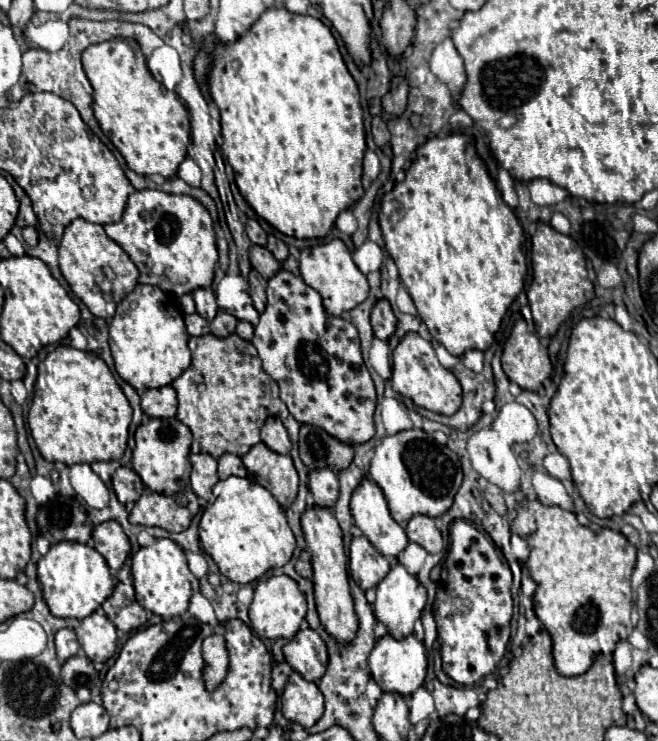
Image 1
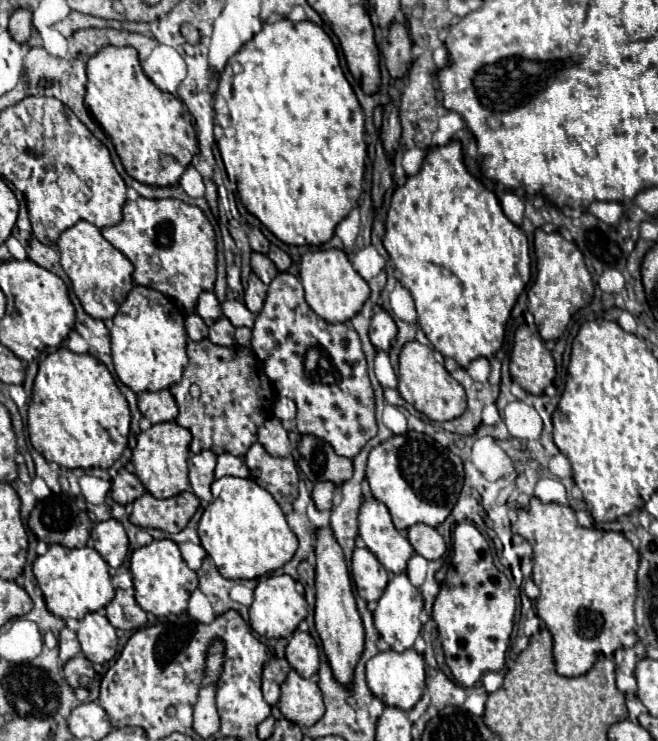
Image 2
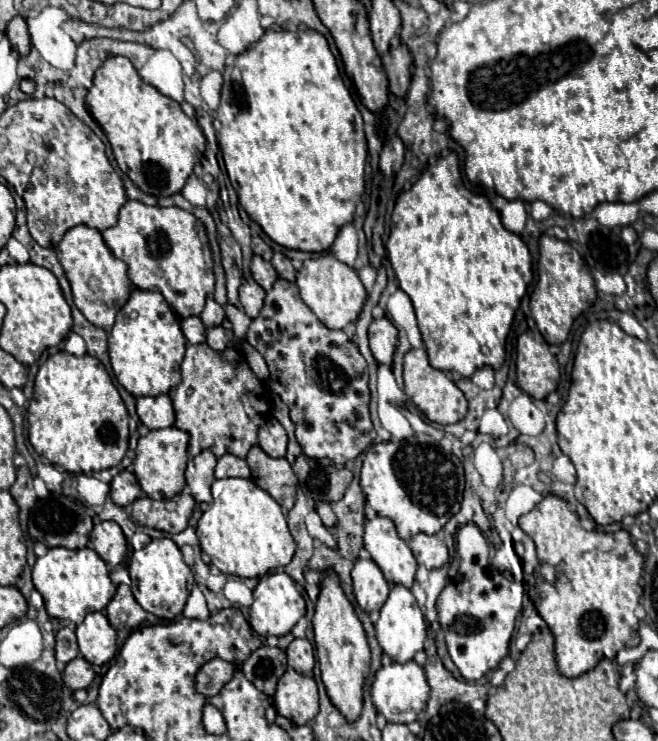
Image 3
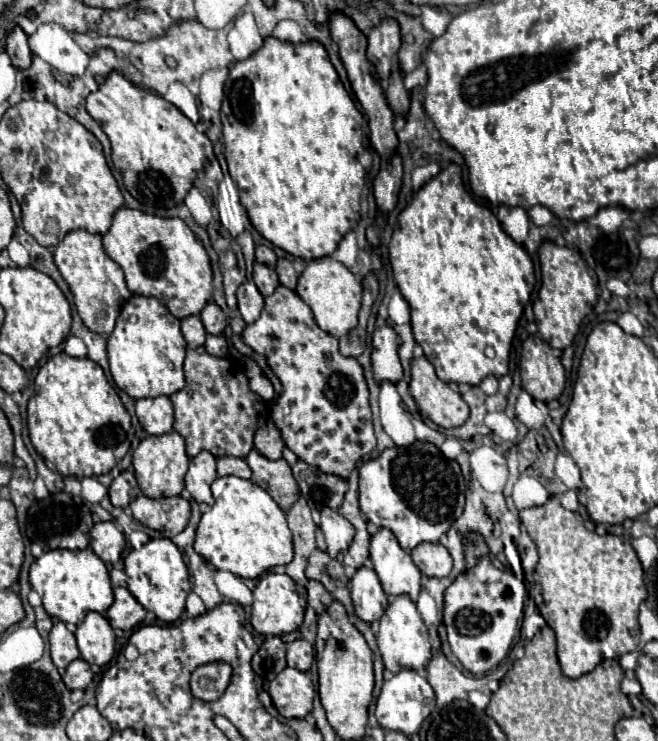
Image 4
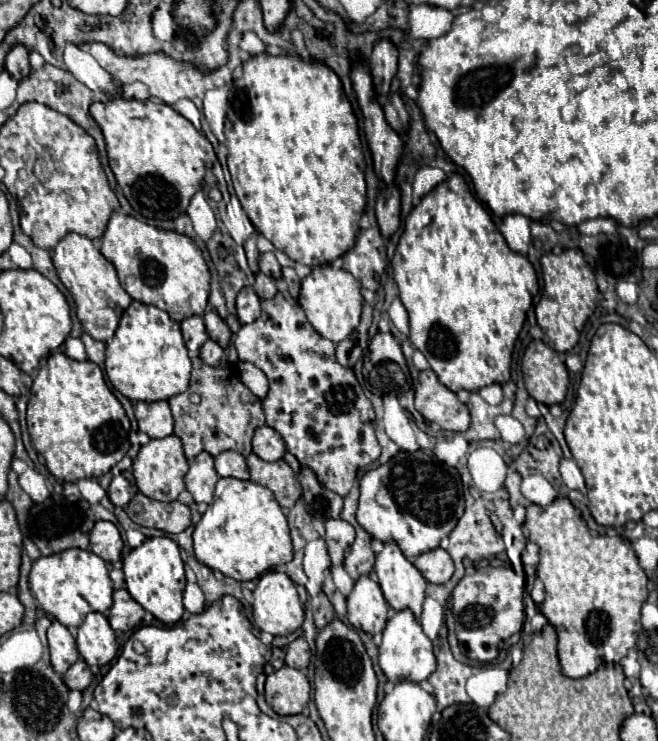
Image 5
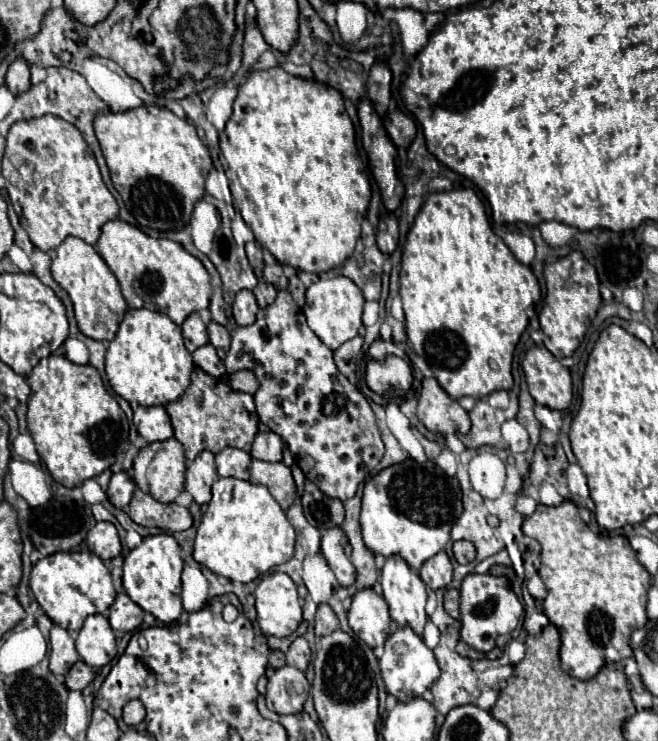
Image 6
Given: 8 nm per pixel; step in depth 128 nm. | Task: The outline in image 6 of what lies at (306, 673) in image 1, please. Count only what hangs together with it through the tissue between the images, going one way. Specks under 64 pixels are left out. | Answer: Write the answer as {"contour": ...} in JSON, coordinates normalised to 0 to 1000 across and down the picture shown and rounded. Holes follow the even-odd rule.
{"contour":[[[453,858],[444,869],[441,869],[441,877],[435,880],[435,893],[438,893],[438,899],[447,899],[447,901],[453,901],[453,904],[465,904],[468,901],[468,893],[471,893],[471,872],[468,872],[468,866],[459,861],[459,858]]]}

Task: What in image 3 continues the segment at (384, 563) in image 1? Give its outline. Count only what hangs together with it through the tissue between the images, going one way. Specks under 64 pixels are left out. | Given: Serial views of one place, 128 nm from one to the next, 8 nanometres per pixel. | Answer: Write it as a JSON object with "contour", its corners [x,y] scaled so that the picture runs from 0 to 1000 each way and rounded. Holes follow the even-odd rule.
{"contour":[[[544,753],[535,767],[535,783],[538,783],[538,804],[544,818],[559,829],[578,823],[584,810],[590,807],[593,791],[581,777],[574,761],[568,756]]]}

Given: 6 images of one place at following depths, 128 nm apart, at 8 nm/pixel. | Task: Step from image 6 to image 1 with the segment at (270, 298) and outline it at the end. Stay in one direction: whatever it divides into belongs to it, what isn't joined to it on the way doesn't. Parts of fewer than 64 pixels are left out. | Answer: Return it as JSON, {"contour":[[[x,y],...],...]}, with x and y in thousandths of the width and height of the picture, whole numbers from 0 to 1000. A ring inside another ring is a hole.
{"contour":[[[383,332],[380,335],[380,354],[389,367],[395,367],[404,378],[410,378],[429,359],[426,354],[398,332]]]}

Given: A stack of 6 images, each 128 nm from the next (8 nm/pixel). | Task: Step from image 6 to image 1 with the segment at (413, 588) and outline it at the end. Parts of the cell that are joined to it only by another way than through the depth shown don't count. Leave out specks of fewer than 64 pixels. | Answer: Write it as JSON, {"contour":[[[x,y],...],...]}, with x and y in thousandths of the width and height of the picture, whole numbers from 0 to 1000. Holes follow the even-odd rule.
{"contour":[[[559,645],[535,667],[538,707],[562,729],[562,734],[587,753],[602,753],[617,737],[620,723],[614,713],[593,696],[581,661]]]}

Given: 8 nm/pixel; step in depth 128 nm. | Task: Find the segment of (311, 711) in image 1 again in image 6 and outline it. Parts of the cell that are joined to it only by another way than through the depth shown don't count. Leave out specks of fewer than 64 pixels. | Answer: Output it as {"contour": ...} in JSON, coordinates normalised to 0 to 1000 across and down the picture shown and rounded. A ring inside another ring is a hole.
{"contour":[[[432,899],[407,915],[404,953],[419,964],[456,961],[468,939],[468,931],[471,931],[471,923],[465,912],[453,901]]]}

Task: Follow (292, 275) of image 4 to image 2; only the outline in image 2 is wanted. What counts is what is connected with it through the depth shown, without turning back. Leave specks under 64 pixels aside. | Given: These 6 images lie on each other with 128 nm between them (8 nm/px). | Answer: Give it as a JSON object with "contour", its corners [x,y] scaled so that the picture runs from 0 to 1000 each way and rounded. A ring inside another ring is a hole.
{"contour":[[[410,332],[407,348],[410,348],[410,351],[419,356],[419,362],[422,362],[426,367],[435,367],[435,364],[444,359],[444,351],[441,351],[441,345],[438,345],[432,337],[426,337],[422,332]]]}

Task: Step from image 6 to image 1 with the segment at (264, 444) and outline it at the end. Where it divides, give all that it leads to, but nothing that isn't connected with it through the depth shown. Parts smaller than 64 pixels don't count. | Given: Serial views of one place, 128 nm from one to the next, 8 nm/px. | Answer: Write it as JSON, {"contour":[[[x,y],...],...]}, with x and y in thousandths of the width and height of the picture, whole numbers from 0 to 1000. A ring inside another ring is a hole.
{"contour":[[[410,561],[401,570],[395,588],[398,588],[398,596],[410,607],[416,607],[422,613],[441,613],[441,591],[438,591],[438,583],[435,583],[435,578],[422,561]]]}

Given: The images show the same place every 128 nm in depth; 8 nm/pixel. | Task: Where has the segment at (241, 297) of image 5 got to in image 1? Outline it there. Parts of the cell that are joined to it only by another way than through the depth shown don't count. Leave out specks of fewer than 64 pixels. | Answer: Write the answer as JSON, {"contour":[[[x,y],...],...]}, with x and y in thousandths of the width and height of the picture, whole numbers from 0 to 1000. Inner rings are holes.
{"contour":[[[389,364],[380,367],[377,381],[380,381],[380,399],[383,399],[383,408],[386,408],[386,416],[392,421],[401,421],[401,416],[404,416],[404,386],[407,386],[407,381]]]}

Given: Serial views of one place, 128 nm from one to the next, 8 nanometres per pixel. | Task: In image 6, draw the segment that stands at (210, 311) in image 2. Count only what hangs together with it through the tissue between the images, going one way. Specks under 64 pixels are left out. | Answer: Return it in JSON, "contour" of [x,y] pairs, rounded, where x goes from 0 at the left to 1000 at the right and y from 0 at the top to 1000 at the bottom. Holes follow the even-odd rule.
{"contour":[[[319,435],[316,437],[316,453],[319,453],[319,464],[328,470],[334,486],[340,486],[347,478],[347,470],[350,470],[350,448],[340,440]]]}

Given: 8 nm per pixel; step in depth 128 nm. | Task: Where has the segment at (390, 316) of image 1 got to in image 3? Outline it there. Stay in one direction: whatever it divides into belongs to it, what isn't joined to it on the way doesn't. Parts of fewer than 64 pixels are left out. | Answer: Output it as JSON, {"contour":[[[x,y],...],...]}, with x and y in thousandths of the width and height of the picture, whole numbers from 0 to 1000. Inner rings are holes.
{"contour":[[[590,429],[568,432],[559,443],[559,456],[562,456],[562,472],[571,483],[571,489],[596,497],[602,459],[605,459],[602,440]]]}

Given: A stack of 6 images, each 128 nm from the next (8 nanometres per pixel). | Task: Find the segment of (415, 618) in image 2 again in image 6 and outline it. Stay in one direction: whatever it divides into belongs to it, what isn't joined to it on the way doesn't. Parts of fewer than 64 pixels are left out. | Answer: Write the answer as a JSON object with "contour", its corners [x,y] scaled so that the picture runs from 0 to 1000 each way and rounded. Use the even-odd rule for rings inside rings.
{"contour":[[[602,848],[590,858],[584,869],[584,883],[578,888],[578,907],[587,923],[587,931],[599,937],[605,947],[623,947],[629,942],[638,942],[669,912],[669,901],[663,896],[660,880],[623,848]]]}

